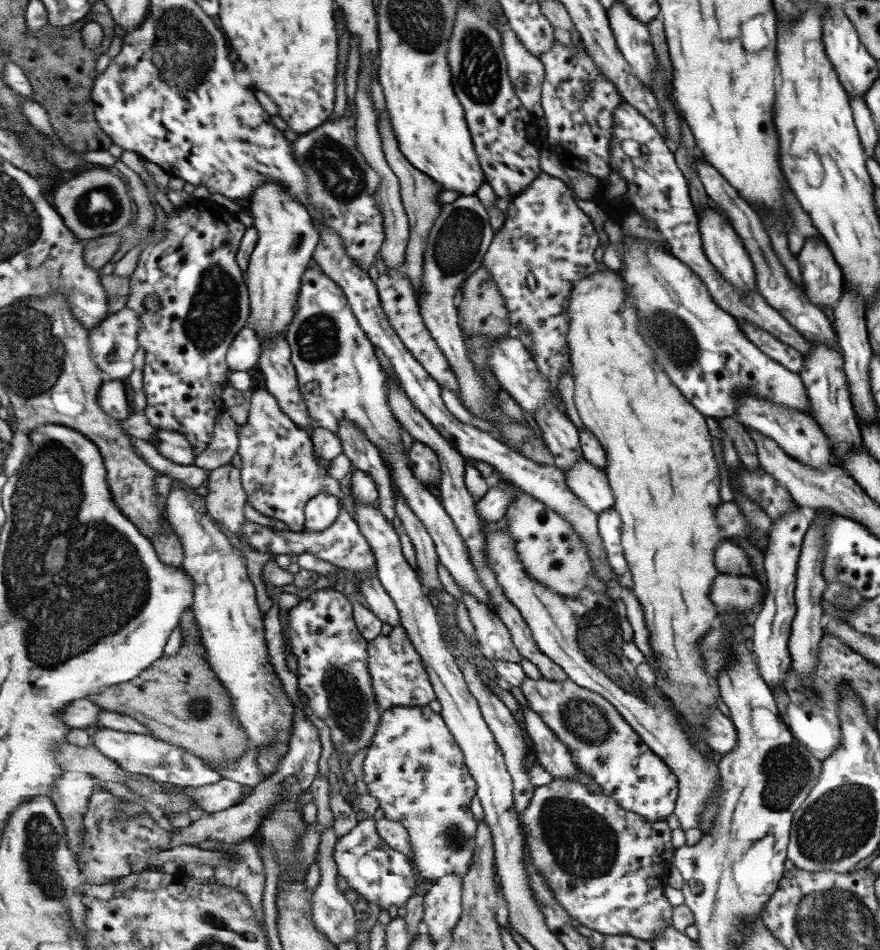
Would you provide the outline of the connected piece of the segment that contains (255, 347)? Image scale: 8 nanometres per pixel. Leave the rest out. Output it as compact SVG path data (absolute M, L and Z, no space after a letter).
M245 327L230 346L227 362L232 371L250 371L261 361L263 342L252 327Z

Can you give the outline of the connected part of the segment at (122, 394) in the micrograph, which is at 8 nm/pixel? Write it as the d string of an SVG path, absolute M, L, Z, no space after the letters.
M123 379L106 380L98 394L98 401L101 402L102 409L113 418L125 420L134 413L129 387Z

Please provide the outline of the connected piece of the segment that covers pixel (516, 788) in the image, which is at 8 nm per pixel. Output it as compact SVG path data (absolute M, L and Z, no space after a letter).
M459 659L458 667L463 675L463 680L465 681L467 690L471 693L471 696L473 696L473 699L475 699L479 706L482 719L485 721L487 728L491 731L494 741L501 749L505 768L511 775L513 808L517 813L517 818L519 818L522 810L525 810L528 798L532 795L535 788L535 786L529 782L527 771L525 771L525 766L523 765L523 760L525 760L525 756L527 756L527 752L529 752L529 750L527 749L527 745L525 745L525 740L523 740L522 727L513 718L511 711L505 707L505 704L486 689L482 678L476 671L475 664L471 664L465 659Z

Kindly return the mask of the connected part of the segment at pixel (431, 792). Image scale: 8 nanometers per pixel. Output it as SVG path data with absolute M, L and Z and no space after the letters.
M427 705L397 706L381 711L380 723L362 760L361 773L368 795L377 799L383 811L382 818L401 823L407 831L413 868L421 878L429 883L445 875L459 875L462 878L470 865L475 846L476 822L471 812L475 783L440 713L431 711Z

